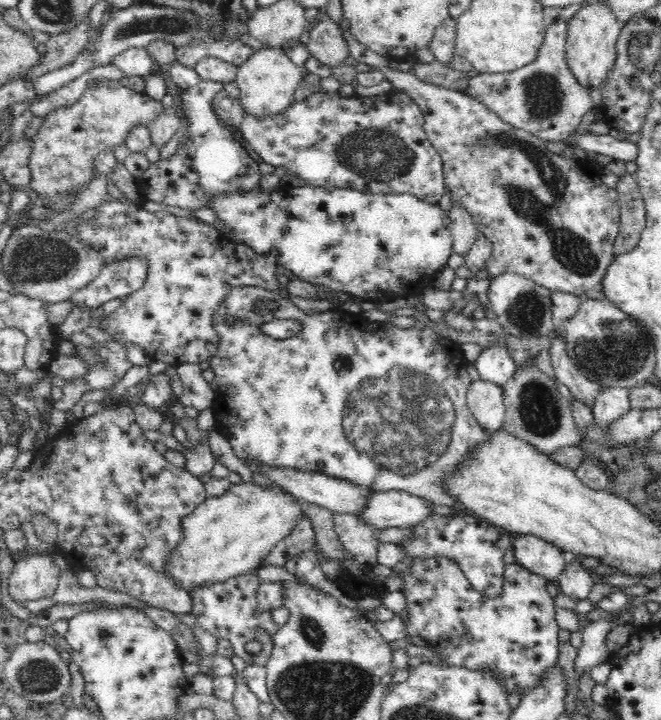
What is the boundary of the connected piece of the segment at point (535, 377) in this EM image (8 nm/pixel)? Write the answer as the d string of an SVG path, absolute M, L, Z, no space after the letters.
M526 361L518 364L514 376L510 376L506 384L503 384L506 405L503 427L510 431L510 434L525 438L532 446L547 455L554 454L561 448L582 443L572 407L558 391L555 380L556 378L540 371L532 361Z

